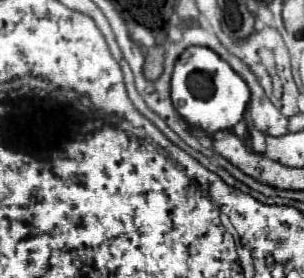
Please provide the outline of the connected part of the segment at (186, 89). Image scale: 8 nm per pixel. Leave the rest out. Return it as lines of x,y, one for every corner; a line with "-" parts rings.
191,46
175,64
171,78
171,100
187,124
203,130
205,134
215,134
221,130
231,130
243,120
249,104
249,88
241,76
235,74
231,66
213,50
205,46

